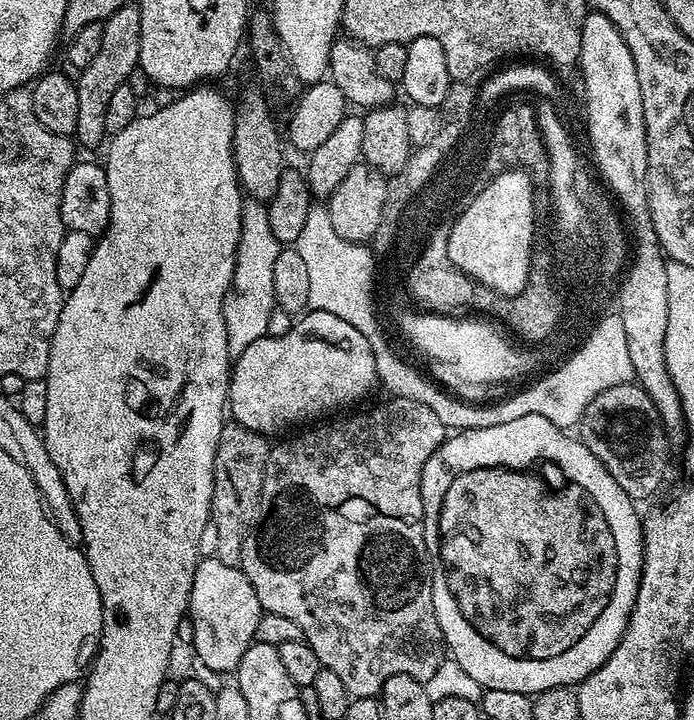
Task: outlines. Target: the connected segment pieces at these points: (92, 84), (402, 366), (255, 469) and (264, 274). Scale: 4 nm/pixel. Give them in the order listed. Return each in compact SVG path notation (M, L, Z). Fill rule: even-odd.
M130 2L122 6L122 10L114 10L110 18L102 21L102 47L98 49L98 58L90 62L90 66L82 69L80 79L76 81L78 90L78 126L74 137L75 143L81 149L96 148L105 143L108 131L106 130L106 105L109 104L114 90L118 86L127 84L128 75L140 63L140 43L142 42L142 14L140 5Z
M313 203L310 214L302 226L302 234L298 234L294 245L296 252L302 254L302 262L306 262L306 271L310 278L310 298L309 305L313 309L328 312L334 310L338 318L348 322L354 322L354 330L370 342L370 350L374 354L376 363L377 381L388 391L387 395L392 398L410 398L414 402L422 402L422 406L430 406L430 410L438 417L438 422L449 433L465 432L466 430L478 430L486 426L502 426L504 418L494 418L496 412L490 412L490 402L488 402L488 412L478 412L476 402L474 410L466 410L465 399L452 394L452 402L446 402L449 393L425 373L419 372L415 368L415 363L396 363L391 357L381 341L380 335L376 333L376 325L372 320L372 311L369 309L369 269L372 266L371 251L364 244L346 242L334 231L334 226L330 222L330 214L323 203ZM334 254L342 254L344 258L352 258L352 266L348 264L348 272L344 272L344 264L334 264ZM362 256L362 258L358 258Z
M235 422L225 423L214 458L210 522L218 530L218 550L215 559L226 566L240 567L244 539L260 515L262 482L269 451L269 437L263 436L261 432L246 430Z
M248 202L242 214L242 230L238 238L236 265L232 285L224 299L224 317L226 318L226 342L228 355L235 358L250 346L268 335L270 314L276 309L274 298L274 262L278 259L281 244L270 230L270 218L263 203Z

